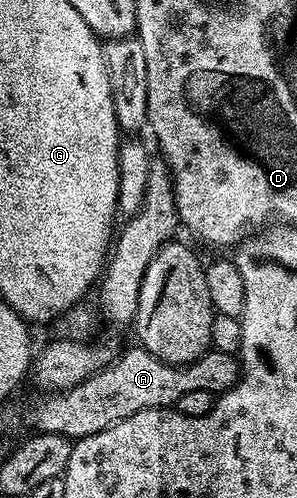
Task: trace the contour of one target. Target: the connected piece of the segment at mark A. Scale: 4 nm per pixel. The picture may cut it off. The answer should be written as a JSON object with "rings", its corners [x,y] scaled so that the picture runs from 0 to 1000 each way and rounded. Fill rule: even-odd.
{"rings":[[[448,691],[418,713],[391,715],[296,761],[229,783],[165,789],[162,799],[121,799],[81,831],[81,847],[138,871],[202,871],[212,880],[286,880],[343,867],[424,835],[481,823],[545,823],[589,817],[626,787],[758,791],[808,761],[808,723],[795,711],[697,701],[673,719],[620,735],[552,729],[468,691]]]}

